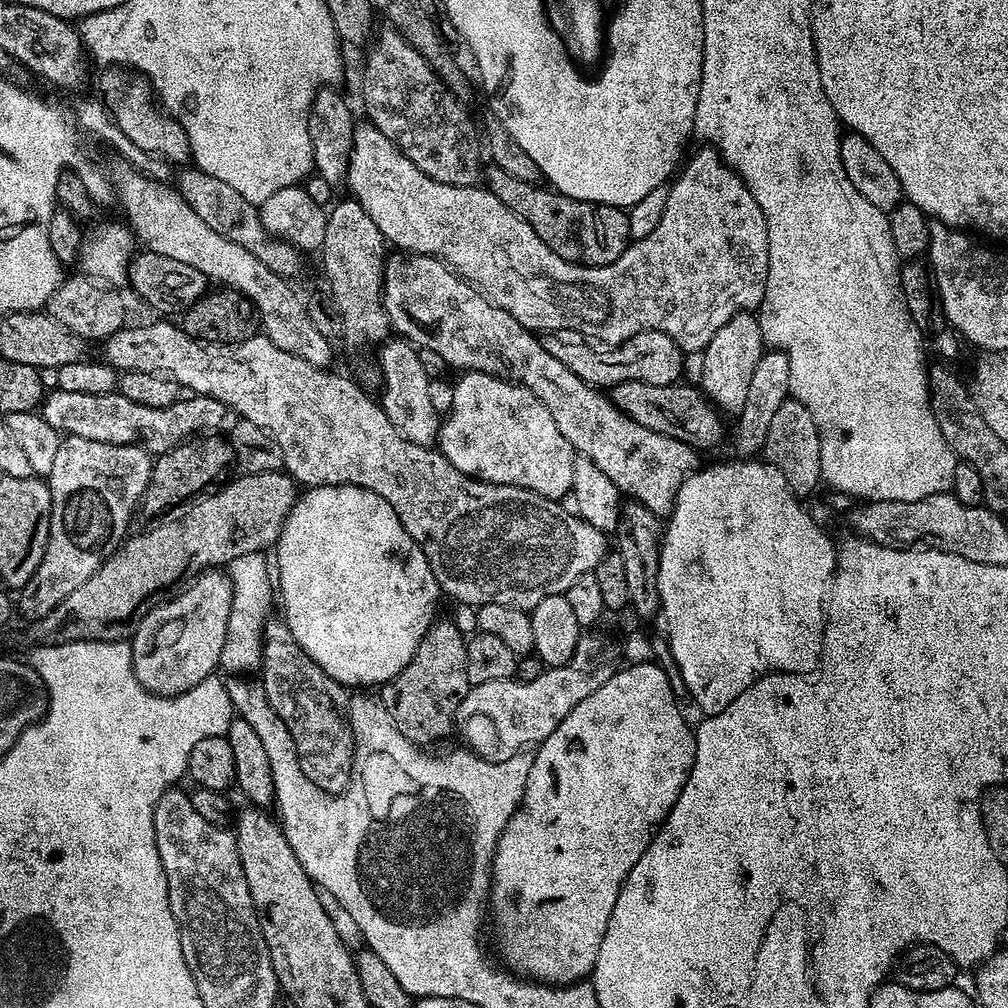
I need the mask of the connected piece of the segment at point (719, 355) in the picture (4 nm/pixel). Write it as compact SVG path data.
M751 311L736 312L710 338L708 345L702 350L704 365L700 368L699 387L705 396L720 409L721 413L739 414L742 406L746 406L746 394L750 387L750 378L754 374L754 366L758 366L758 358L766 351L766 345L760 333L759 319Z

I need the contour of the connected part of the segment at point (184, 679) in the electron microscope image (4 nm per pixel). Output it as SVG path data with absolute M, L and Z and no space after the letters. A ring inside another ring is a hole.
M205 570L183 590L177 591L157 608L151 608L130 637L132 669L138 682L156 696L177 696L213 675L220 668L219 655L226 639L226 626L230 622L231 598L231 579L223 571Z

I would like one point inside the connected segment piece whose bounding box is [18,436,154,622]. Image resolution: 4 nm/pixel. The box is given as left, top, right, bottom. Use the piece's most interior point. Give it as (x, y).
(94, 486)

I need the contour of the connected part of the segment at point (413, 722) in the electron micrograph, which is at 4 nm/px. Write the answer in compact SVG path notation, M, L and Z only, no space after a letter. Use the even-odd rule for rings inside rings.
M437 619L426 630L422 642L418 642L418 650L414 650L406 667L379 689L378 699L388 711L388 717L411 744L429 746L428 744L436 744L448 735L453 735L456 711L470 687L466 674L467 649L466 636L463 636L450 621Z

